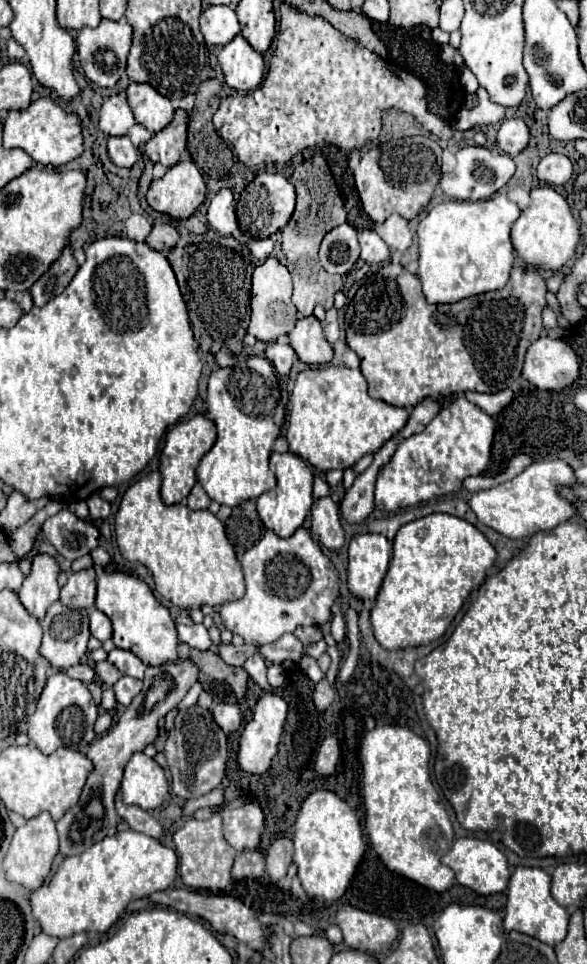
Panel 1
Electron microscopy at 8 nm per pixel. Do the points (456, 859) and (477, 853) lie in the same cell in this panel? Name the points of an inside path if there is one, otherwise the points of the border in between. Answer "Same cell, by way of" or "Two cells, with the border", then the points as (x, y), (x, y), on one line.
Same cell, by way of (463, 866)

